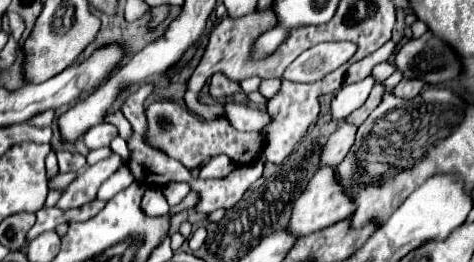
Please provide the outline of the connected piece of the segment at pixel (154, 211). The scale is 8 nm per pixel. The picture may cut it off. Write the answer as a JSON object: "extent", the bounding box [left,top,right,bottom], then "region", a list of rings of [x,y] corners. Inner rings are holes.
{"extent":[142,187,170,215],"region":[[[148,187],[142,199],[142,209],[146,215],[166,215],[170,211],[170,205],[162,193],[162,187]]]}

